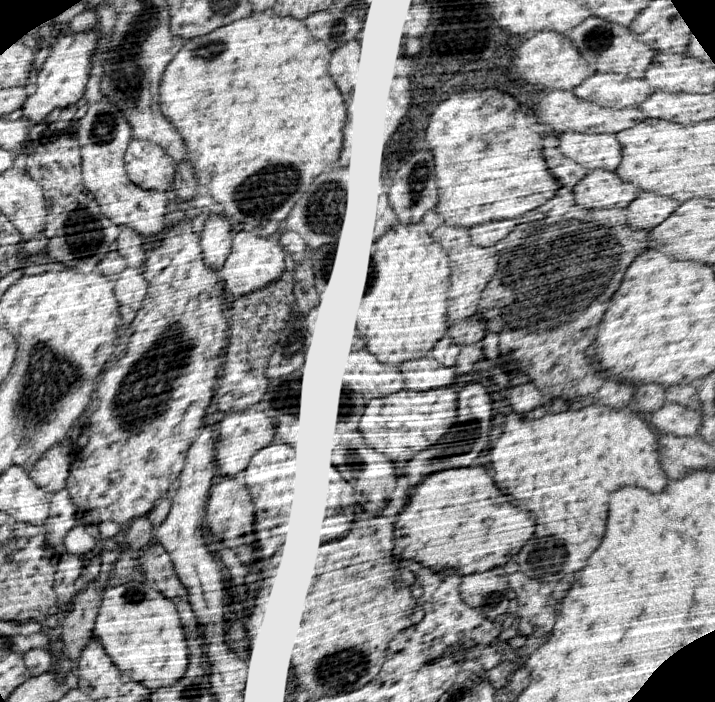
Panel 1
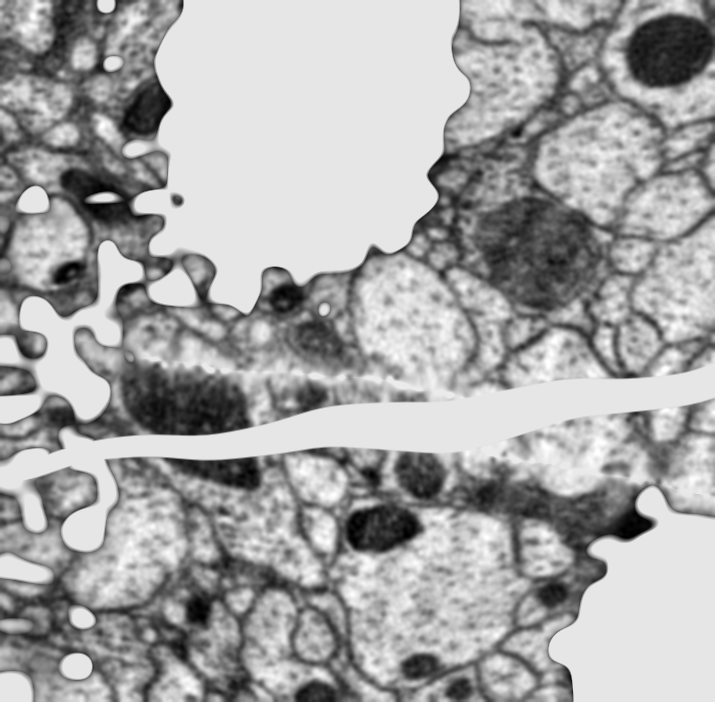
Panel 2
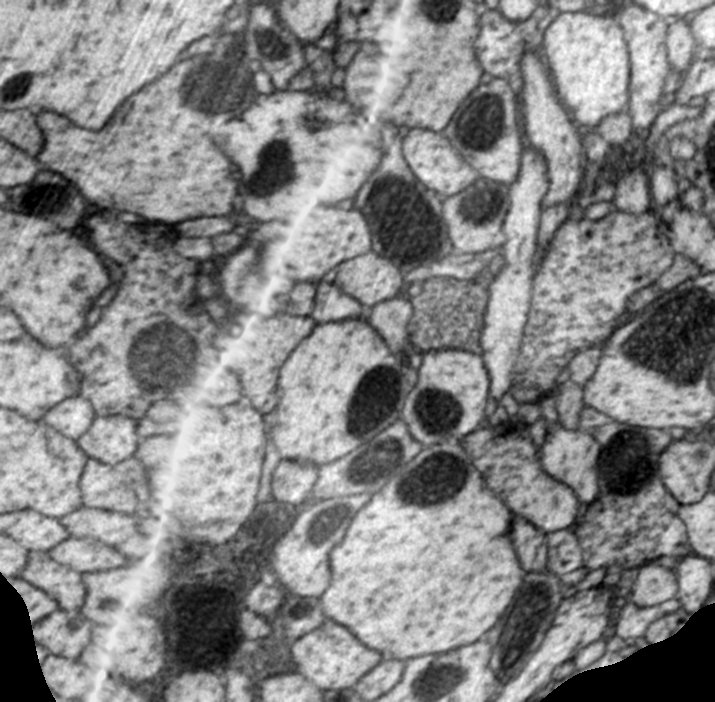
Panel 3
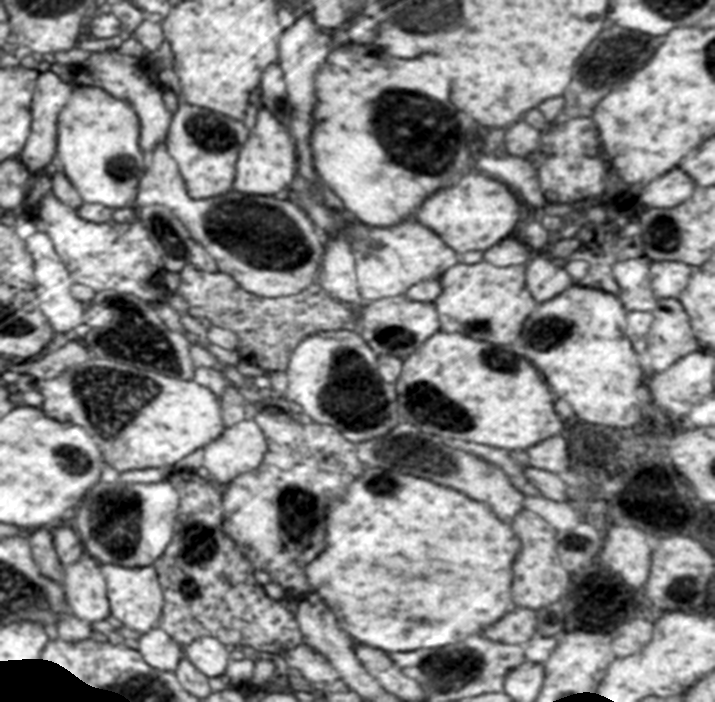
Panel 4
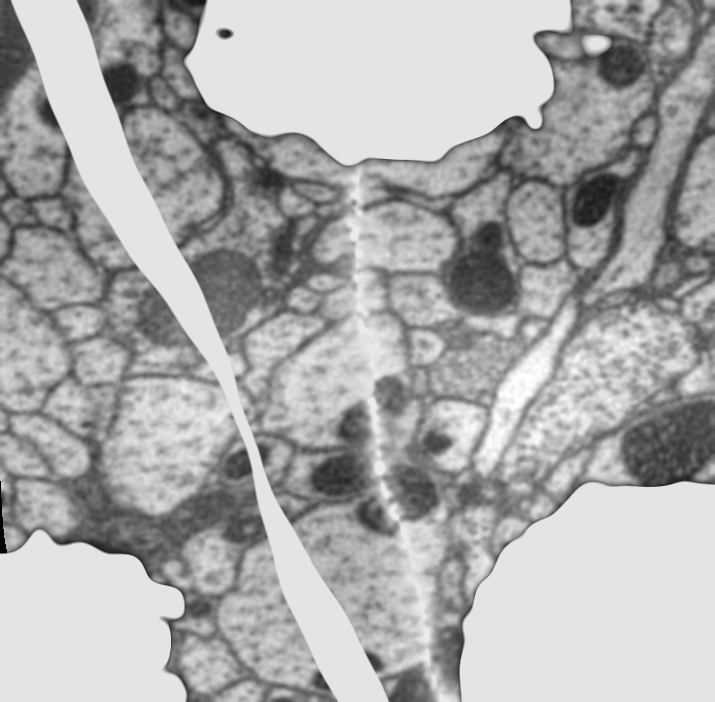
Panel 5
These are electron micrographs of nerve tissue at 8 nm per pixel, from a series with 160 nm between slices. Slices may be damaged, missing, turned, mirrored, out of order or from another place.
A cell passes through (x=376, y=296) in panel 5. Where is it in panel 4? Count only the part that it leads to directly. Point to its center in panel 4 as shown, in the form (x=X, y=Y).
(x=397, y=326)

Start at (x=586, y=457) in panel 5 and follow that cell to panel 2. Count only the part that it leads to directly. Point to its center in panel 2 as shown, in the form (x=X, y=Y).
(x=203, y=549)

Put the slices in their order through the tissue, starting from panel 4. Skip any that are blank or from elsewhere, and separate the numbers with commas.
4, 3, 5, 1, 2

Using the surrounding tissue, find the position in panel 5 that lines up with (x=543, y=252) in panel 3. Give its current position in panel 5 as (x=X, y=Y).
(x=587, y=326)

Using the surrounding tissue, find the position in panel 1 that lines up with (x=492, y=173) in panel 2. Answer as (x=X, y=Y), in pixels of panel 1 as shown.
(x=545, y=370)

